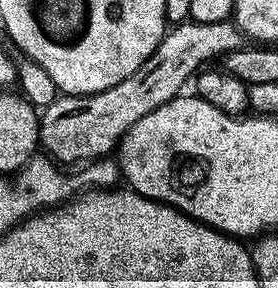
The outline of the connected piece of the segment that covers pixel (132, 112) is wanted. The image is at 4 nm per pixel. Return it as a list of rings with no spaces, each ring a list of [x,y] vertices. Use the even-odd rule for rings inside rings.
[[[189,19],[173,24],[165,32],[154,55],[150,55],[150,59],[146,59],[134,75],[126,75],[122,83],[114,83],[114,87],[106,87],[106,91],[97,93],[57,96],[39,114],[39,148],[53,162],[68,167],[107,157],[119,146],[126,131],[142,119],[142,115],[150,115],[150,111],[181,96],[183,89],[180,88],[195,78],[198,70],[205,66],[202,64],[211,57],[223,58],[224,54],[242,49],[245,45],[245,35],[232,19],[218,23],[198,23]]]

